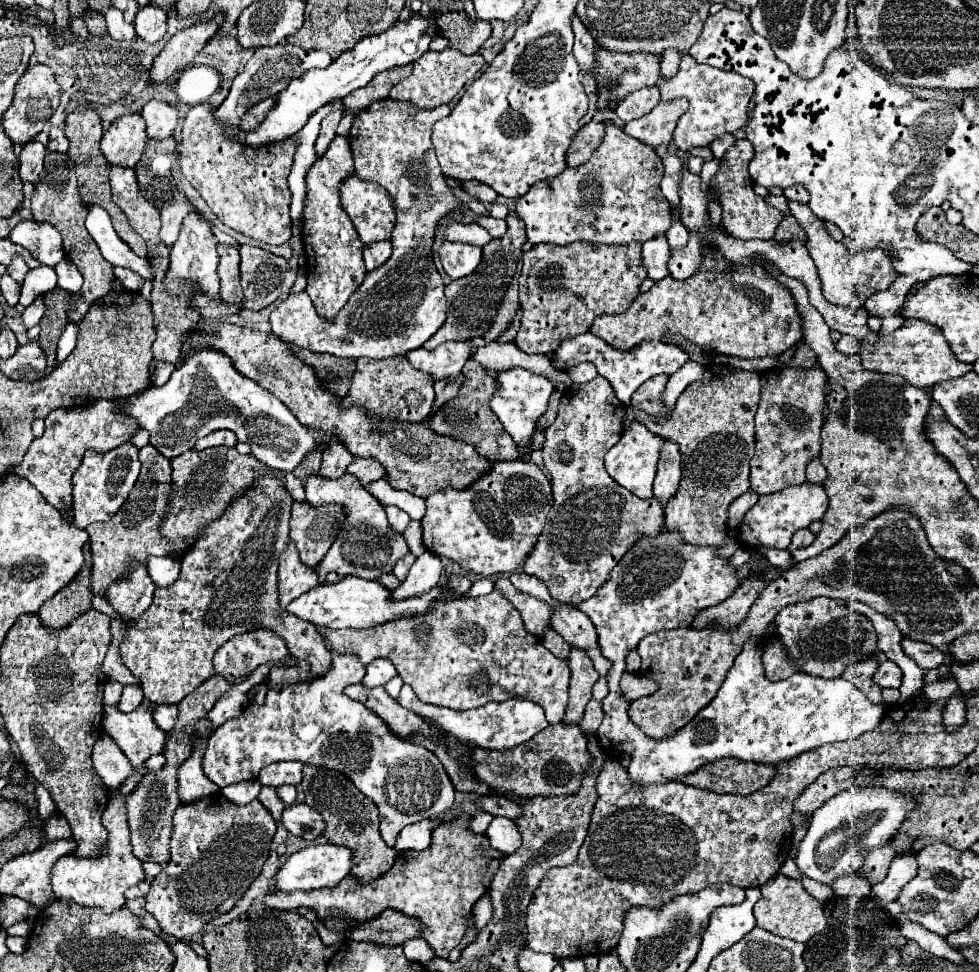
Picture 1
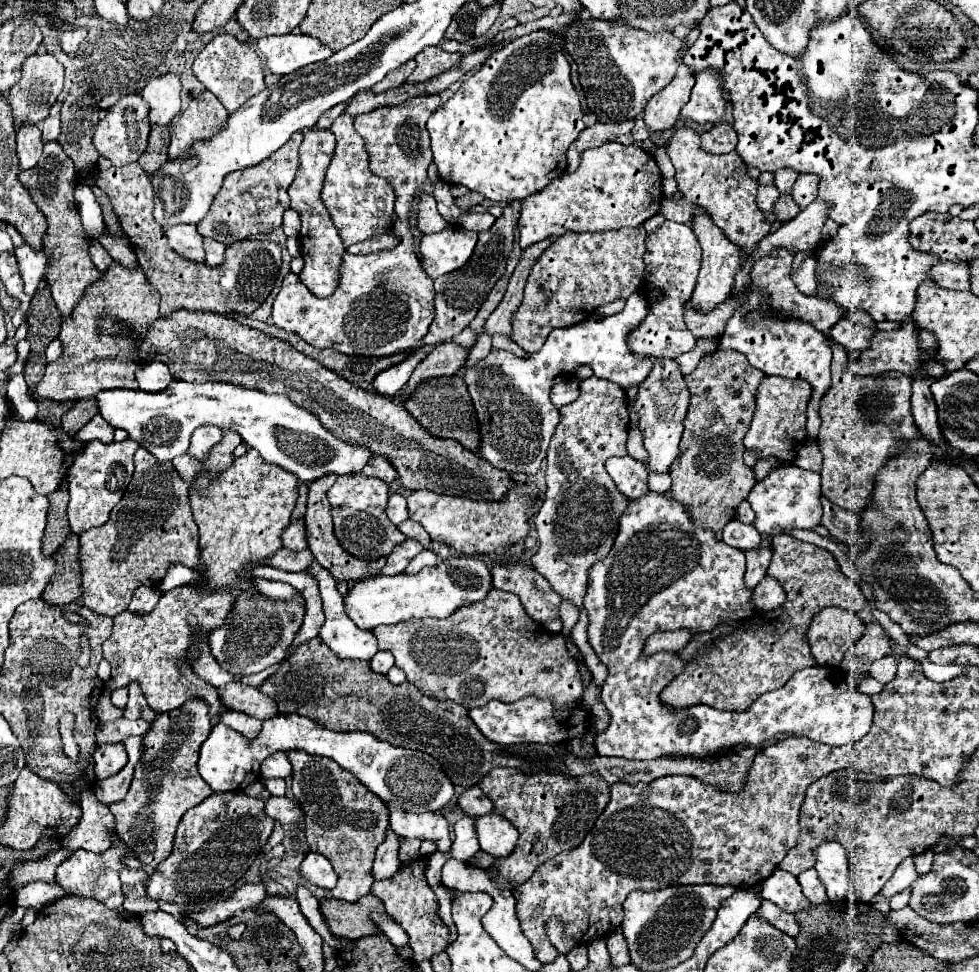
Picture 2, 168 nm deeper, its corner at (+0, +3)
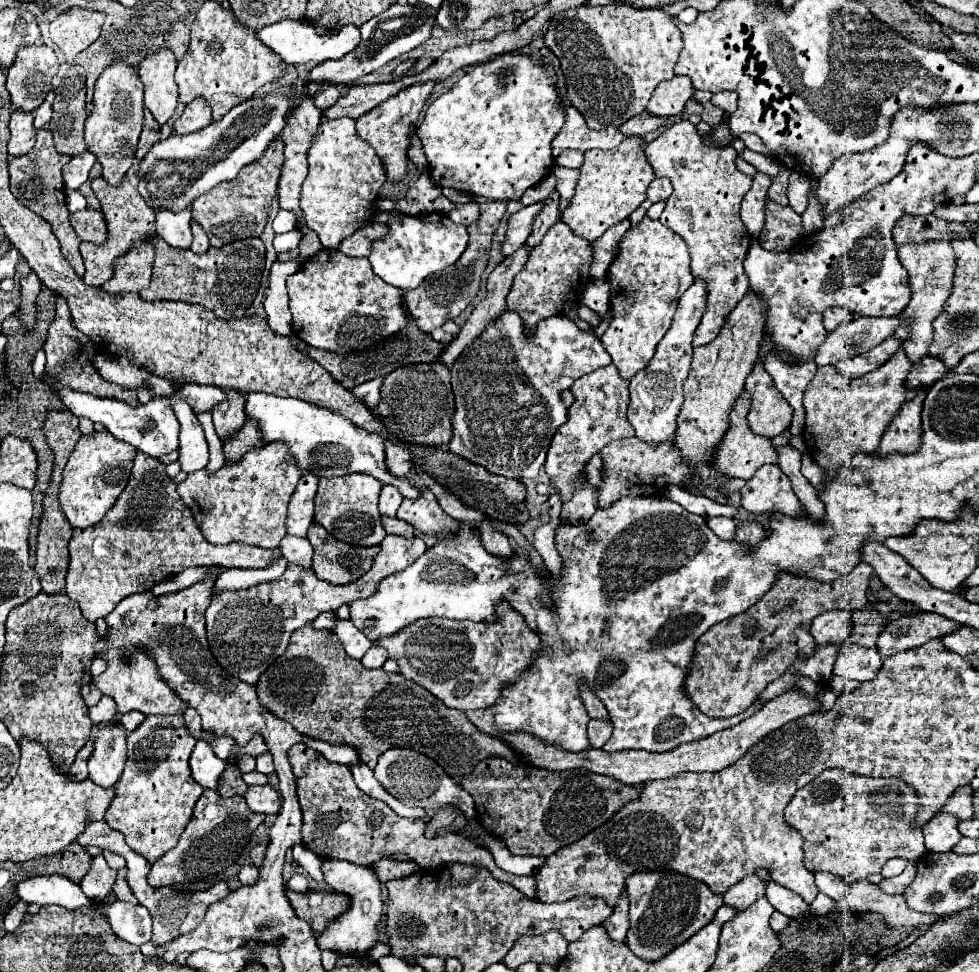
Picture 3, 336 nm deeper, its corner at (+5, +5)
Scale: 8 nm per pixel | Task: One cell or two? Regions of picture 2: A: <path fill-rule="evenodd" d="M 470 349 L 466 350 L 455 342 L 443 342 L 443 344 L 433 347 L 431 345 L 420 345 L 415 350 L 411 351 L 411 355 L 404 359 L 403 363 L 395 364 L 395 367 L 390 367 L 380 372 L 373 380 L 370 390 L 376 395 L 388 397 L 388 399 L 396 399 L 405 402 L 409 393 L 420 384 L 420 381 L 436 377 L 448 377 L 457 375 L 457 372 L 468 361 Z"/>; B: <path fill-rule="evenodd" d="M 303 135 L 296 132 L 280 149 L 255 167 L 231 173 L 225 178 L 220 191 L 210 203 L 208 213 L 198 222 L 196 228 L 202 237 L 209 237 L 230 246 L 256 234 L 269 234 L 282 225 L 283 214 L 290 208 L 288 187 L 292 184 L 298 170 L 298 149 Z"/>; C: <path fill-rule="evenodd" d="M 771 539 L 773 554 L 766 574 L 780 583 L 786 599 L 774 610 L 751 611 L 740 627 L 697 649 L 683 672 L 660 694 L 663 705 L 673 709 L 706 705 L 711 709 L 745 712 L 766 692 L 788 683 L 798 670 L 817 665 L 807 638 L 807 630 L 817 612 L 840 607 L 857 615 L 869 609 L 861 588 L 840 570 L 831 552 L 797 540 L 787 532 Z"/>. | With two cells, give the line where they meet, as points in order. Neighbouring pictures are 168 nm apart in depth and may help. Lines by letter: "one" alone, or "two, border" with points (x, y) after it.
A: two, border (433, 347), (411, 371), (404, 385), (396, 393), (396, 398)
B: one
C: one

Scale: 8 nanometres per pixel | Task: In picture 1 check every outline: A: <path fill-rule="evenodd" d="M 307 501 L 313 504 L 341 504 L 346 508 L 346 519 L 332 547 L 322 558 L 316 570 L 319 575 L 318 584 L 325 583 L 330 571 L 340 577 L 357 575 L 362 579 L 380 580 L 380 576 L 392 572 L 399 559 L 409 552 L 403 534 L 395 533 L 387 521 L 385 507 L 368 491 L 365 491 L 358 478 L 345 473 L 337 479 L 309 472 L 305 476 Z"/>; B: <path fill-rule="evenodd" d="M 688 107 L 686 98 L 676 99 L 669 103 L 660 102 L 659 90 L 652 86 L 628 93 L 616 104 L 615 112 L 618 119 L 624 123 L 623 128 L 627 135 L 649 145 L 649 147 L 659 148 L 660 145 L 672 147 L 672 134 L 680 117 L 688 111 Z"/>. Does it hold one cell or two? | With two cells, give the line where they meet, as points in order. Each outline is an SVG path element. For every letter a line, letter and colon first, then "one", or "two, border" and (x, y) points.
A: one
B: two, border (659, 102), (645, 114), (624, 124)

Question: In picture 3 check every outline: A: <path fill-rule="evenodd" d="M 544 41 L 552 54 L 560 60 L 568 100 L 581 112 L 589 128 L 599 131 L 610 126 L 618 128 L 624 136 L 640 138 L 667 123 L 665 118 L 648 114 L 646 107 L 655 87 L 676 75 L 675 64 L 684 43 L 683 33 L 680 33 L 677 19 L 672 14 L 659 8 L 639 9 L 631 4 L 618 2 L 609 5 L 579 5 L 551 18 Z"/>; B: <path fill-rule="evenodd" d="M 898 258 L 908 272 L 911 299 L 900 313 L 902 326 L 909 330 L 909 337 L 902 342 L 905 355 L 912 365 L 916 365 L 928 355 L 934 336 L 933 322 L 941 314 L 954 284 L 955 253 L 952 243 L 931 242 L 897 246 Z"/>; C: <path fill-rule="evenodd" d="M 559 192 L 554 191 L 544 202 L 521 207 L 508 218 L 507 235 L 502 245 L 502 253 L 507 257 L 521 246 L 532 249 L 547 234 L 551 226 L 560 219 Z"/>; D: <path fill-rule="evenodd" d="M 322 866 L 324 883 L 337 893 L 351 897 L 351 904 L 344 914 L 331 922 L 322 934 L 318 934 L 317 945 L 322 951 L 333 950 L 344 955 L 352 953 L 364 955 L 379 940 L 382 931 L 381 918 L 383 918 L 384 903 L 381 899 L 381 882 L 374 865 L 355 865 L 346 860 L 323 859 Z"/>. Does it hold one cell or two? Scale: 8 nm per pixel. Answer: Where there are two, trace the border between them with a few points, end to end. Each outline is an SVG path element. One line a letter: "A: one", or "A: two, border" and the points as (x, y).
A: two, border (645, 111), (629, 117), (617, 127)
B: one
C: two, border (544, 202), (542, 208), (534, 217), (532, 229), (524, 244)
D: one

